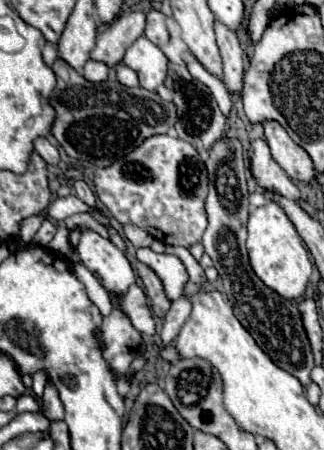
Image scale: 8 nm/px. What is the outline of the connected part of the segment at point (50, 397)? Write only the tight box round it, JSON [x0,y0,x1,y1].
[42,379,64,421]

